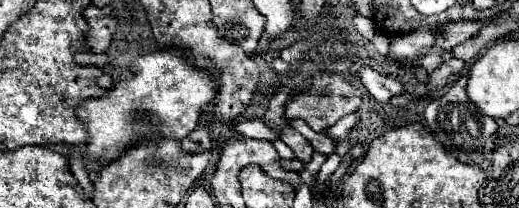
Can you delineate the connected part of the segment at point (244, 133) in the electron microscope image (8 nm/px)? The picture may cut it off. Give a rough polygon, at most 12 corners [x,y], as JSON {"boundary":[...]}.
{"boundary":[[262,119],[238,121],[232,133],[272,141],[278,135]]}

